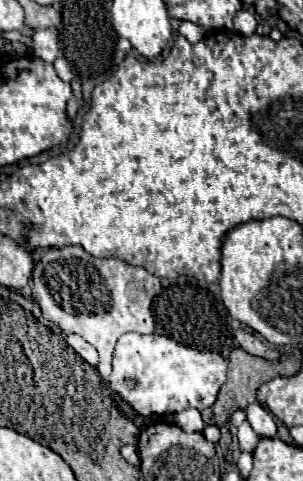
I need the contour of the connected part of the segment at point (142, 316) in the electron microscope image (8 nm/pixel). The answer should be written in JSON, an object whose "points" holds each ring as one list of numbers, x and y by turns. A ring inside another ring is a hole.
{"points":[[81,247,49,249,33,269,33,301,41,307,43,317,55,323,63,335,77,333,99,351,97,371,103,379,109,379,113,349,123,333,154,333,151,303,161,291,160,280,143,267,127,265,121,259,97,259]]}

